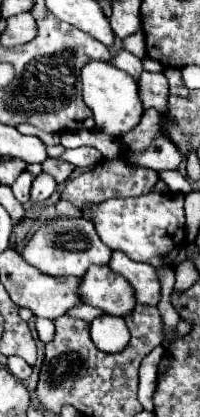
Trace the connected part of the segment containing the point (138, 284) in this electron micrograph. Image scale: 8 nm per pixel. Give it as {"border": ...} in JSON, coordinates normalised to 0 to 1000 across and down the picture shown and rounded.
{"border":[[[565,602],[555,626],[545,626],[545,640],[555,640],[575,655],[615,659],[615,664],[645,674],[645,683],[655,683],[665,698],[675,698],[685,727],[785,731],[805,688],[795,688],[795,669],[785,669],[785,659],[775,659],[775,640],[765,640],[765,635],[655,626],[625,607]]]}

